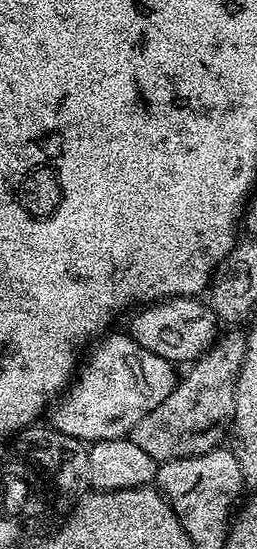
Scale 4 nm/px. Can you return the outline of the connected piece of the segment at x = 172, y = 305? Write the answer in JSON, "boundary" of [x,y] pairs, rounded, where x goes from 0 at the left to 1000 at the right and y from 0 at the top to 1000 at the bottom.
{"boundary":[[[689,541],[549,557],[510,568],[518,574],[490,596],[494,608],[553,628],[553,636],[584,636],[584,643],[615,643],[615,650],[677,665],[743,665],[848,616],[848,579],[805,550],[778,548],[763,541]]]}

